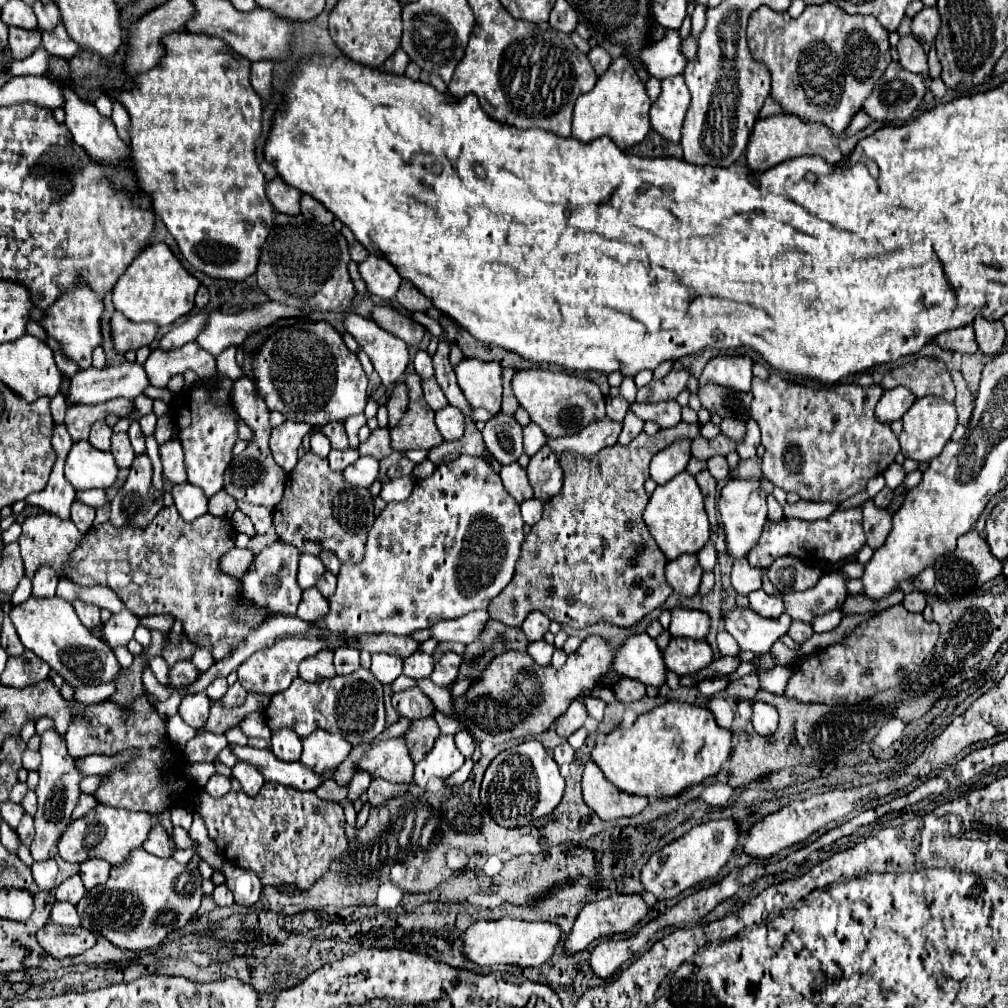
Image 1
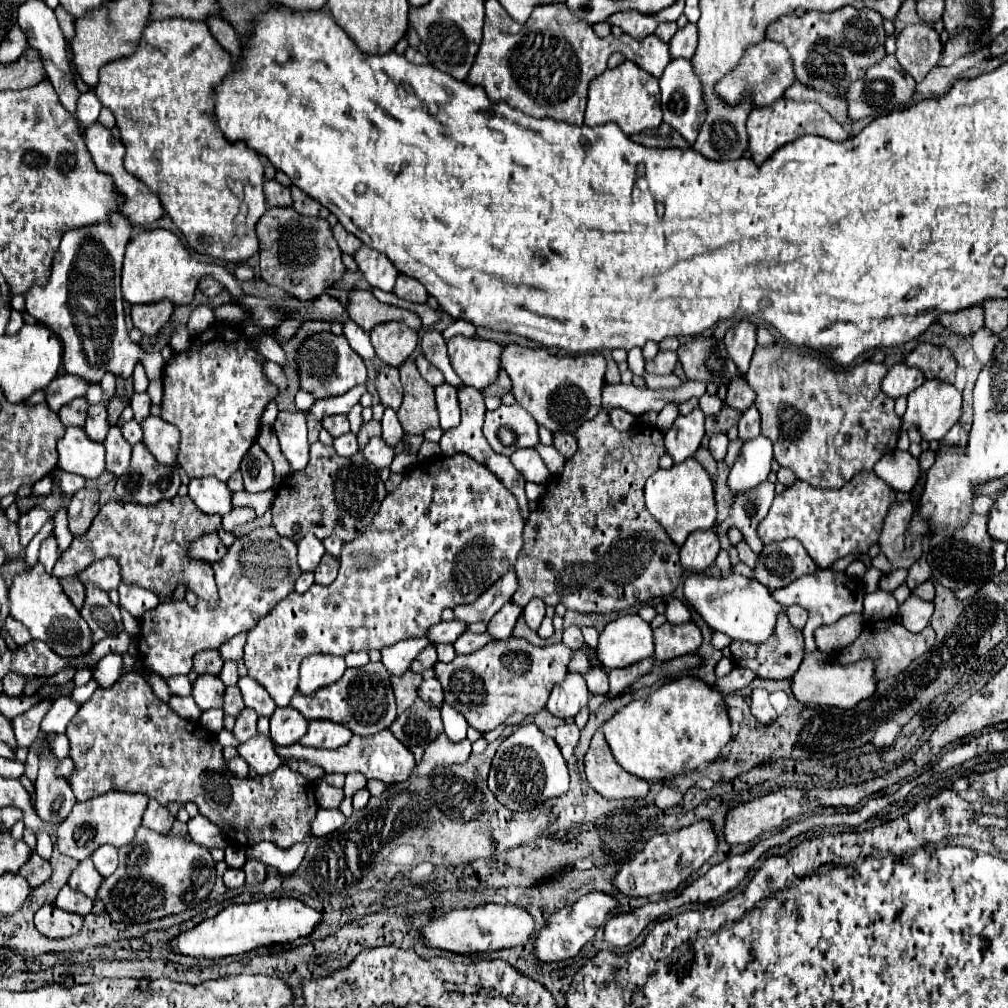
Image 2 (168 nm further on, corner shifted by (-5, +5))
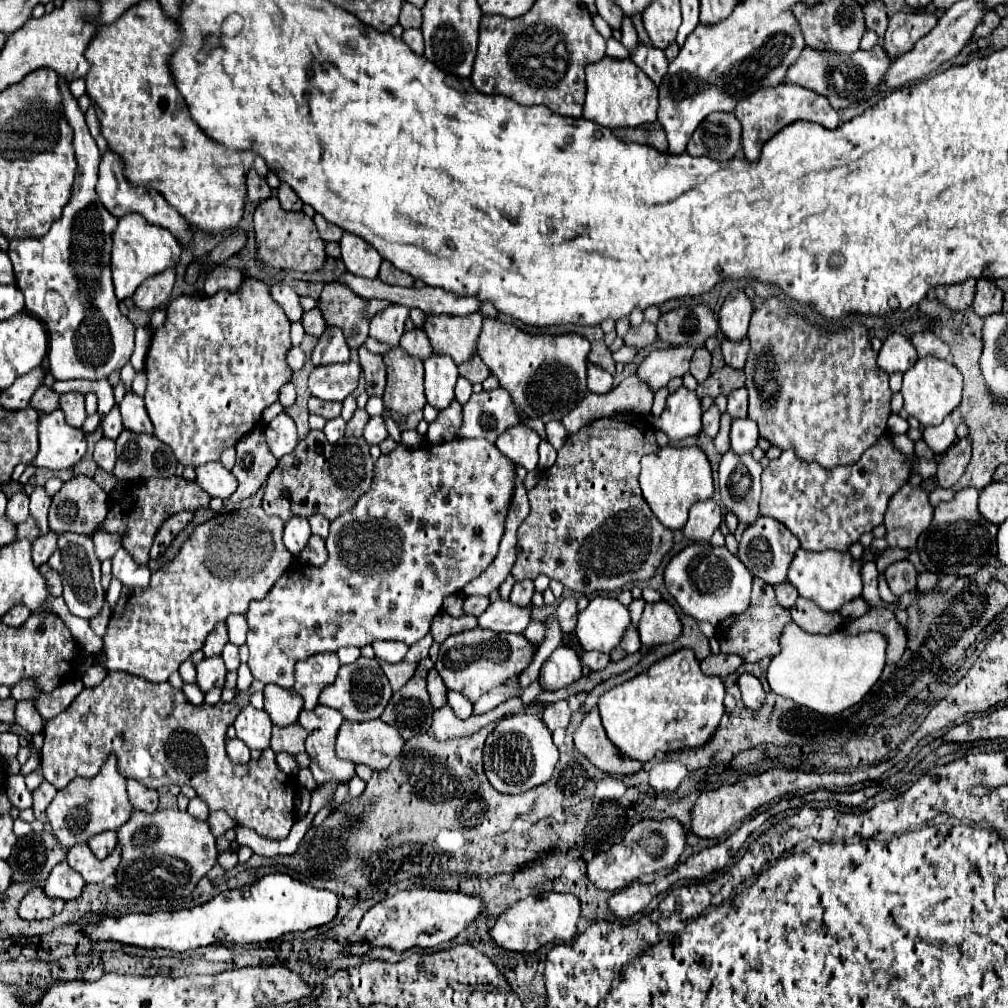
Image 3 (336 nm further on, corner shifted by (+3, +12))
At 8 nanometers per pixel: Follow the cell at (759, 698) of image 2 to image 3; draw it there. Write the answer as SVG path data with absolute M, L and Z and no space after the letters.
M741 674L737 684L741 688L741 696L743 696L745 706L751 710L759 710L765 702L765 692L763 692L761 682L753 674Z

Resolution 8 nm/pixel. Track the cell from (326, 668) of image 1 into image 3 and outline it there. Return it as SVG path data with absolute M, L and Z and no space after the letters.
M315 654L307 660L297 662L295 668L295 692L303 696L305 710L313 710L319 702L319 694L325 686L333 684L337 678L341 662L337 654Z

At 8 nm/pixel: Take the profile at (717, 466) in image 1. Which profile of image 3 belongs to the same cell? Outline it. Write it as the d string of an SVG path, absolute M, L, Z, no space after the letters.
M711 404L705 412L703 412L703 434L715 438L717 432L719 432L719 418L721 418L721 412L715 404Z

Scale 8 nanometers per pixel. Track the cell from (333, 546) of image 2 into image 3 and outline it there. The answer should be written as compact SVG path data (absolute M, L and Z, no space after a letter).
M309 516L309 524L311 524L311 532L313 534L319 534L321 538L327 538L329 520L325 520L325 516Z

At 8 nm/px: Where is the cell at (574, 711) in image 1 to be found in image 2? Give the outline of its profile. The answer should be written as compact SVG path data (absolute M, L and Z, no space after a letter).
M569 673L565 683L553 689L547 709L555 717L567 721L567 719L573 719L587 705L587 701L589 701L589 689L583 675Z

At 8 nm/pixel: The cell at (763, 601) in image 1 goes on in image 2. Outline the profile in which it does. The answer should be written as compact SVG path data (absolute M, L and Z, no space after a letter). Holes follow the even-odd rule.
M827 569L827 571L817 571L815 575L803 575L799 579L795 579L791 585L771 591L771 595L781 606L799 605L807 610L809 619L802 633L804 637L804 652L810 653L817 650L817 646L813 642L814 630L825 623L825 619L821 615L823 613L825 615L861 613L863 597L865 597L865 587L863 587L861 579L849 579L845 573L833 573L833 571ZM843 585L851 585L851 587L848 588Z

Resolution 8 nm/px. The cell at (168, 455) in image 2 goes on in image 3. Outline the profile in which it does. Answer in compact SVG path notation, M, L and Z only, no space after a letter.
M127 392L123 396L123 400L117 404L119 412L121 412L121 420L123 426L133 430L133 432L147 432L153 434L153 424L145 412L145 404L143 398L137 396L135 392Z

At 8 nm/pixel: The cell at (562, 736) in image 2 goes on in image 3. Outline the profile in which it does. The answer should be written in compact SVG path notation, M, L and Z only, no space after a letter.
M557 700L549 706L545 706L545 710L543 710L543 722L551 730L557 746L561 746L565 740L565 728L569 724L569 718L571 718L571 708L569 708L567 700Z

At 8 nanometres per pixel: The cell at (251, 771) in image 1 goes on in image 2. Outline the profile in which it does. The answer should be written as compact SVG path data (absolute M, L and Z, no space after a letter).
M255 735L247 743L239 745L237 751L239 751L239 757L243 757L257 775L267 775L267 773L273 773L281 765L281 759L277 757L273 747L275 745L271 739Z

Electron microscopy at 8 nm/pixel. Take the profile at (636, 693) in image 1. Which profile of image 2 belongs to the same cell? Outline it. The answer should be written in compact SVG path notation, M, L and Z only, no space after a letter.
M645 659L637 665L629 665L625 669L613 669L609 671L609 695L617 695L621 693L625 687L631 687L637 679L645 677L647 673L651 673L651 667L653 667L653 659Z

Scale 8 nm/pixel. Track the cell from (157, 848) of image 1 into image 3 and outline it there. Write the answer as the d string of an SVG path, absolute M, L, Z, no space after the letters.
M127 778L127 792L129 792L129 800L133 802L135 810L145 810L145 812L157 810L157 802L159 802L157 790L149 790L141 786L141 782Z

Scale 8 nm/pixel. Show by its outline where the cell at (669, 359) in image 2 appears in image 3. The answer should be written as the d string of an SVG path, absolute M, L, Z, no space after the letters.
M643 320L639 326L631 326L631 328L629 328L629 332L625 334L623 342L625 342L625 344L631 344L631 346L635 346L635 348L639 348L639 350L643 350L643 348L649 346L655 338L657 338L655 324Z

